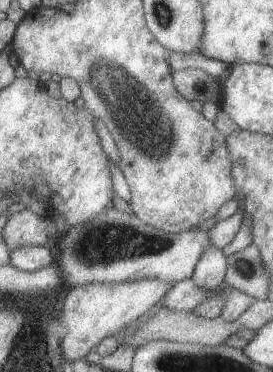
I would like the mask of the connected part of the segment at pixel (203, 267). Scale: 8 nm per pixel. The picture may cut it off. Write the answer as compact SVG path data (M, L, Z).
M212 246L197 262L190 280L203 291L210 292L225 282L227 270L228 258L221 249Z

